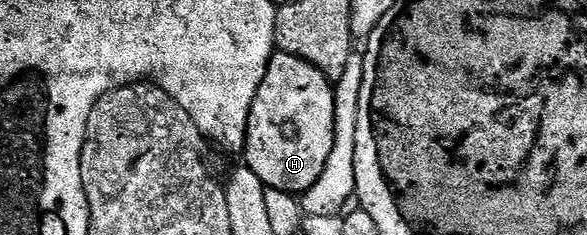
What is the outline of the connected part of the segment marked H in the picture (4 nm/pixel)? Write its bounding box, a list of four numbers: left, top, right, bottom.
[245,51,335,194]

